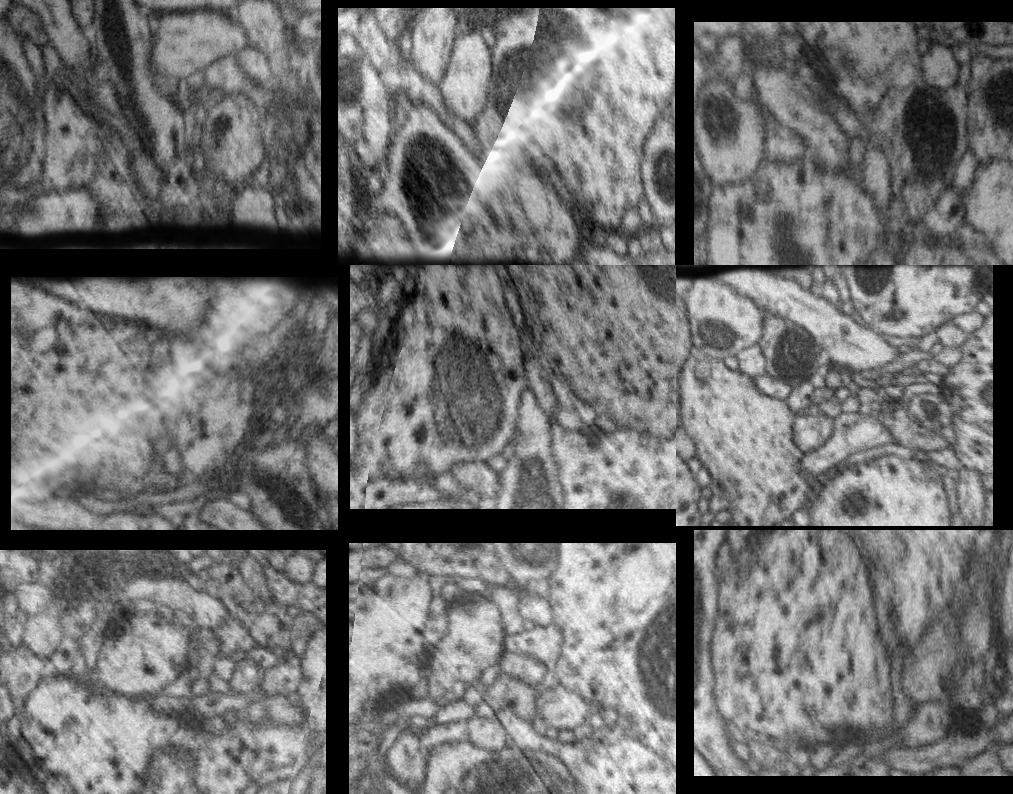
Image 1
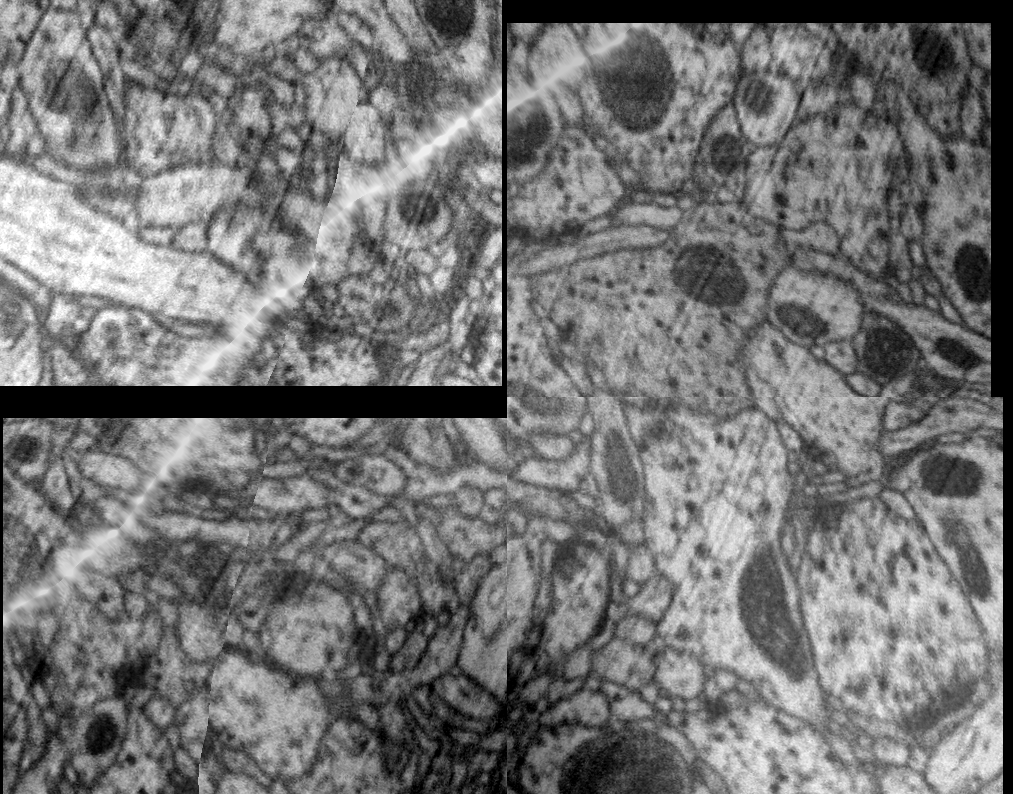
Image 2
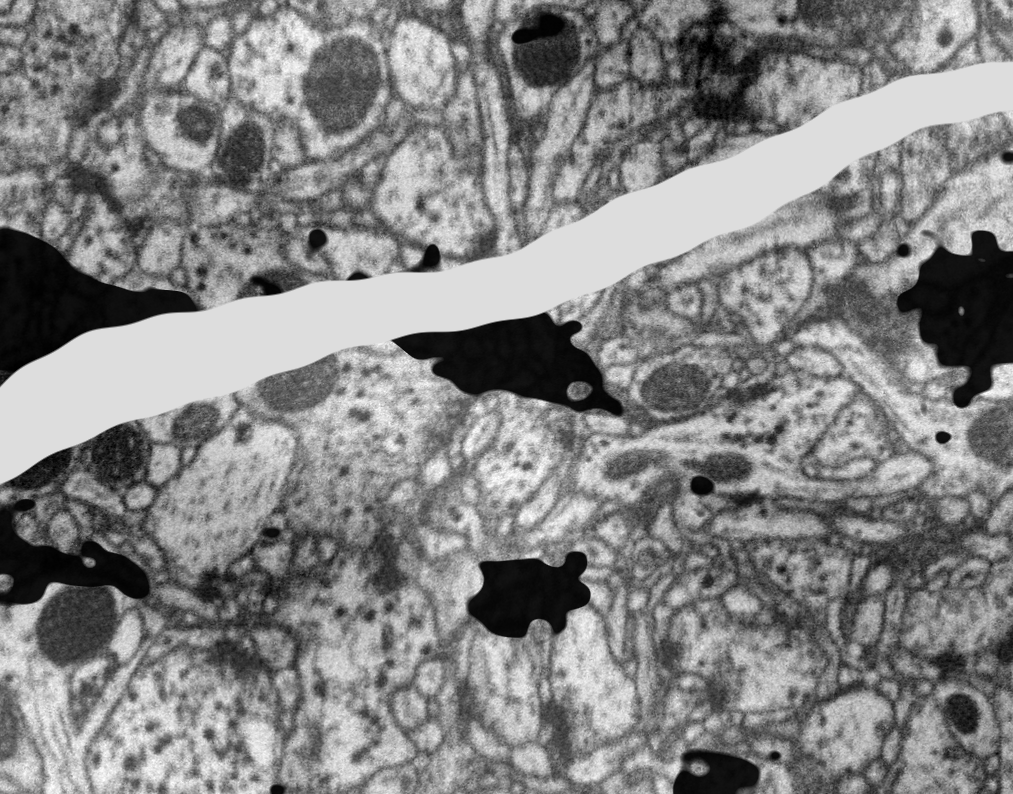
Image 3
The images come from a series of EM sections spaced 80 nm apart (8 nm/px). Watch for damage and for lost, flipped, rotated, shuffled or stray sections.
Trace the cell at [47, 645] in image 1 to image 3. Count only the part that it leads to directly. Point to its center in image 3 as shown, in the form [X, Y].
[868, 623]

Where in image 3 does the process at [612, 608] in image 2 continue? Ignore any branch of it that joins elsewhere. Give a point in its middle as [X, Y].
[408, 708]

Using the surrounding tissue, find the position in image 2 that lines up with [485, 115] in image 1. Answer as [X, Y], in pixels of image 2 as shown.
[583, 84]

